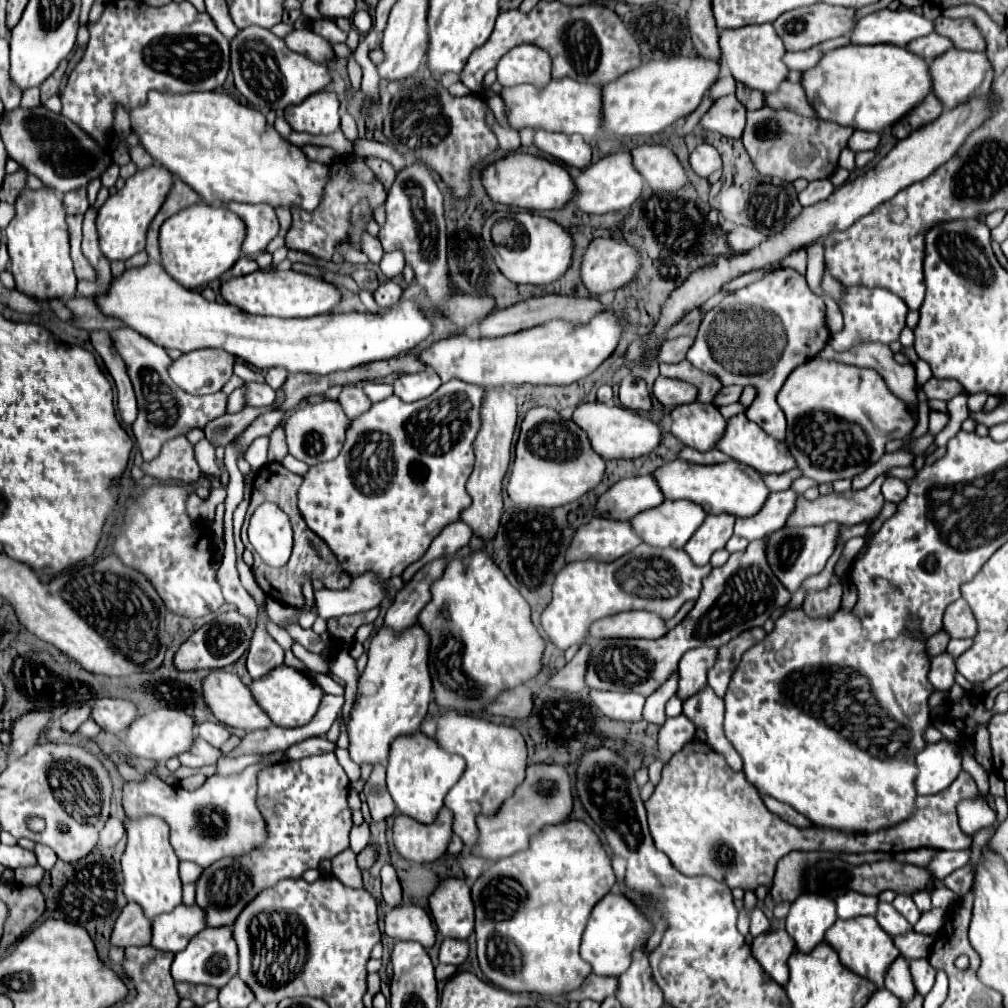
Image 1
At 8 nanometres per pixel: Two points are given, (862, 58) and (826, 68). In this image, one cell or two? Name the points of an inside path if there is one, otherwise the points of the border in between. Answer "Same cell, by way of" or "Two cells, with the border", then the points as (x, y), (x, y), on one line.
Same cell, by way of (844, 71)

